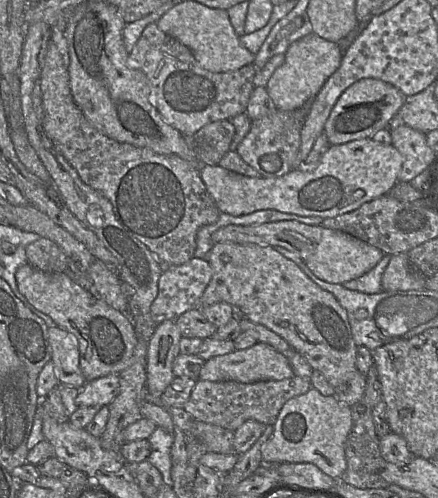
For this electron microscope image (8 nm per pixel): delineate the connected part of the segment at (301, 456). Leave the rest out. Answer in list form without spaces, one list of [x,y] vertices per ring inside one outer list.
[[[311,387],[305,394],[289,399],[281,408],[271,437],[262,445],[265,464],[312,463],[332,478],[340,478],[347,468],[345,442],[352,427],[351,410],[334,396],[323,396]]]

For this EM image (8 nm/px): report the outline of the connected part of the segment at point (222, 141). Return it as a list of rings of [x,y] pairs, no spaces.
[[[229,120],[204,125],[191,137],[191,146],[202,165],[216,166],[230,150],[235,128]]]

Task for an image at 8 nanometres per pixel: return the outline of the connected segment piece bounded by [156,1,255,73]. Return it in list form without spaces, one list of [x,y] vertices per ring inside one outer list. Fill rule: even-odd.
[[[195,1],[183,2],[164,13],[156,25],[166,35],[188,47],[198,64],[207,71],[232,72],[254,62],[255,56],[241,44],[227,10],[209,8]]]

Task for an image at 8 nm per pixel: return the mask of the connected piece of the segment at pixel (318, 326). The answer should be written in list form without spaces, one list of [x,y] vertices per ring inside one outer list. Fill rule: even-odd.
[[[220,242],[206,256],[212,268],[212,278],[199,300],[199,308],[220,302],[230,304],[238,314],[261,324],[284,339],[299,352],[313,370],[320,371],[335,389],[345,376],[356,370],[357,346],[353,340],[346,310],[335,296],[312,281],[292,260],[273,246]]]

